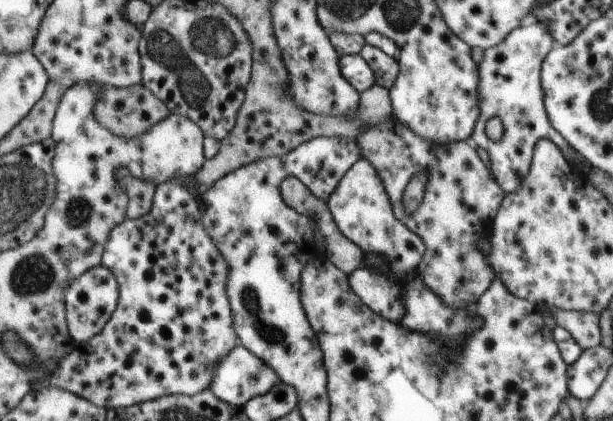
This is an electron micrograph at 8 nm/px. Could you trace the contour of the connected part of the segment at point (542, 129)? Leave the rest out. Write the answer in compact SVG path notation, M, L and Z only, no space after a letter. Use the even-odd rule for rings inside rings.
M537 19L530 20L514 29L499 45L484 50L483 59L478 66L481 74L478 88L481 116L472 134L472 144L487 151L493 177L505 193L515 192L529 175L538 141L552 141L562 150L563 157L570 165L579 165L582 159L573 147L569 147L566 138L551 125L546 111L542 63L554 46L555 41L549 35L547 25ZM491 117L499 117L503 123L503 137L499 141L492 141L485 133L485 125Z

